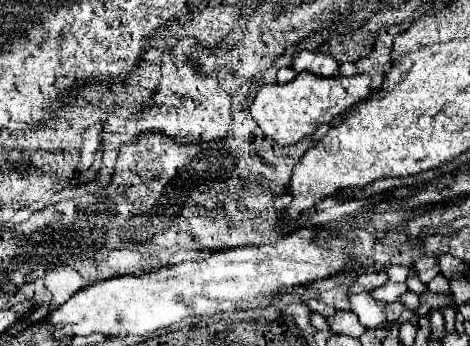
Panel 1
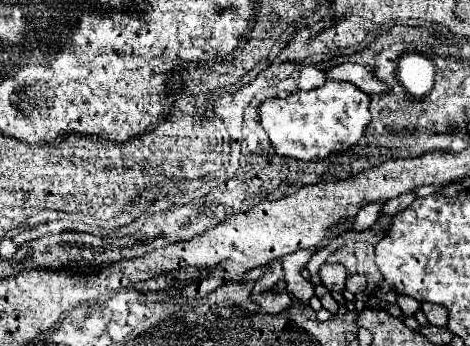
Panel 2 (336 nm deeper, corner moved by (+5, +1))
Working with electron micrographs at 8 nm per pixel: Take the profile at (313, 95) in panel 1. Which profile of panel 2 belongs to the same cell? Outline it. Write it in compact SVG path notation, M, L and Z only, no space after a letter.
M326 82L322 88L310 92L294 92L286 98L268 98L260 106L260 120L266 134L272 140L274 150L280 156L304 160L304 162L320 162L330 158L332 154L344 154L350 148L358 146L368 122L370 122L370 96L352 86L350 82Z

